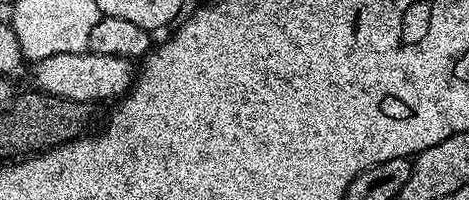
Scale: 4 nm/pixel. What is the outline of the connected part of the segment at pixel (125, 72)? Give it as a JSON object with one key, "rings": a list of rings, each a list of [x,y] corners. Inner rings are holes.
{"rings":[[[61,54],[48,56],[44,60],[33,63],[34,82],[39,91],[52,96],[60,96],[64,100],[77,102],[113,103],[130,91],[136,77],[136,66],[131,59],[120,56],[104,56],[103,54]]]}

